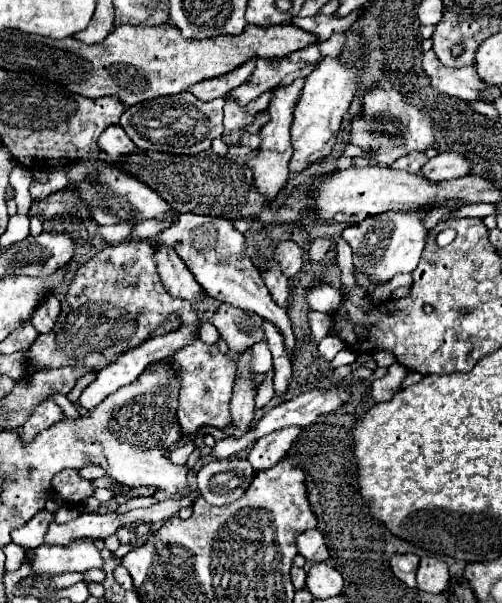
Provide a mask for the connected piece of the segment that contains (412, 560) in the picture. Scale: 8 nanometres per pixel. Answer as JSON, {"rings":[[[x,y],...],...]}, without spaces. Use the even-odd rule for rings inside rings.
{"rings":[[[414,553],[394,555],[390,557],[390,569],[392,573],[404,581],[408,587],[416,587],[416,569],[418,569],[418,557]]]}

